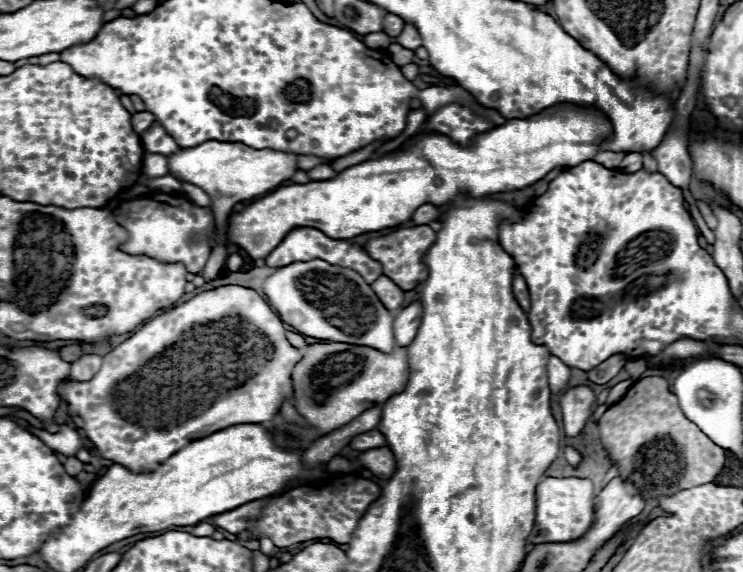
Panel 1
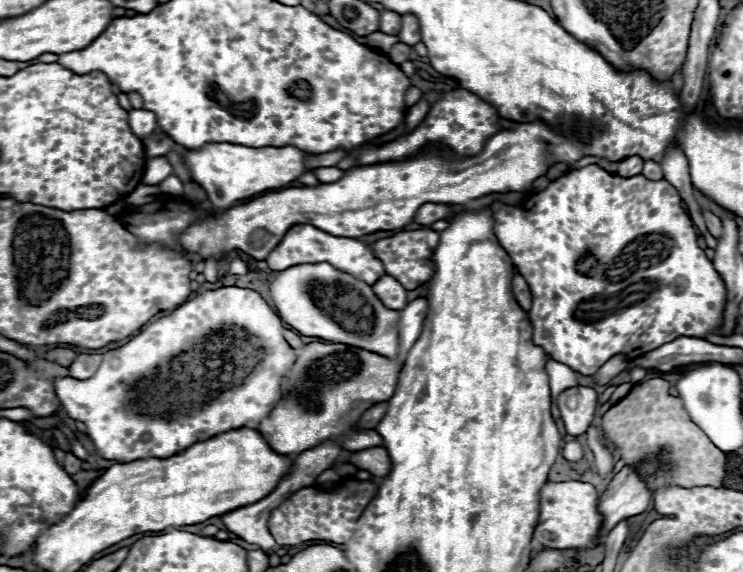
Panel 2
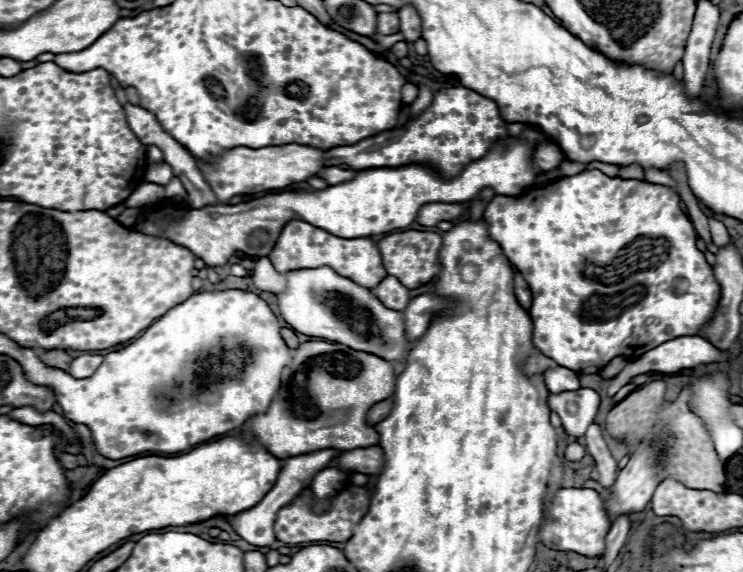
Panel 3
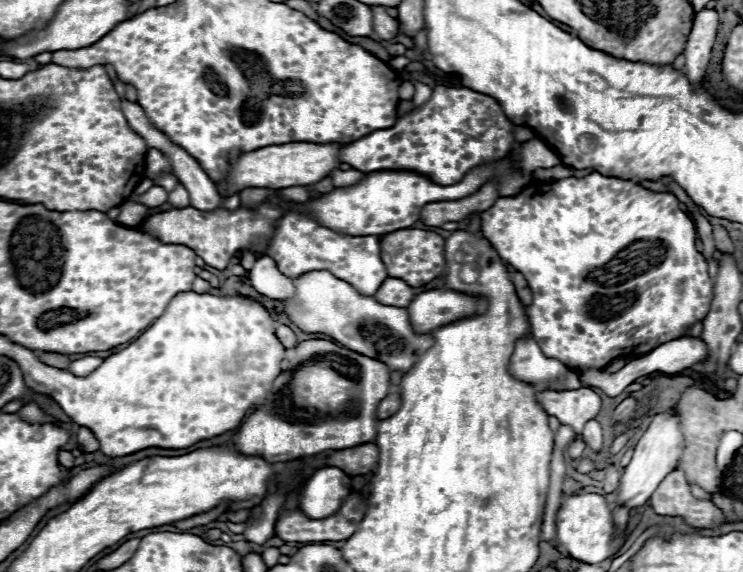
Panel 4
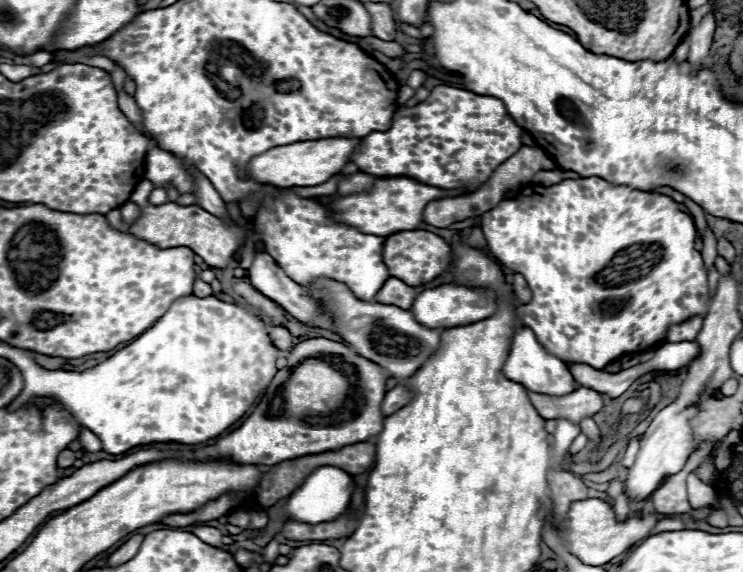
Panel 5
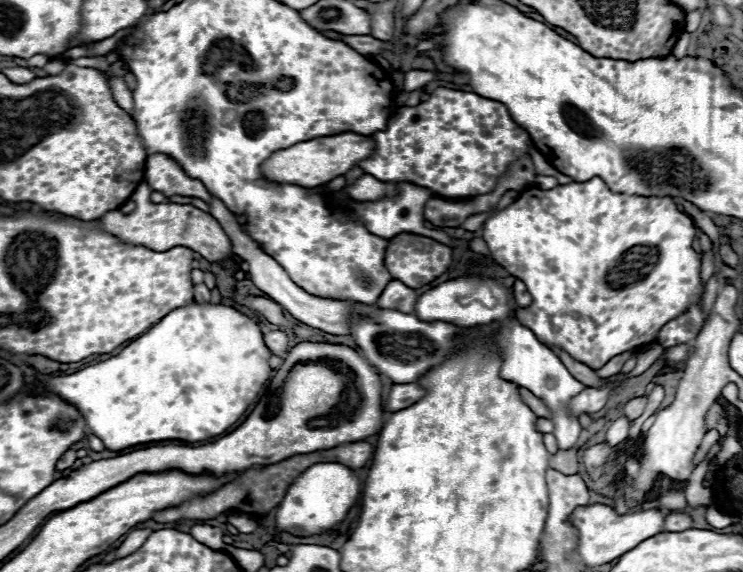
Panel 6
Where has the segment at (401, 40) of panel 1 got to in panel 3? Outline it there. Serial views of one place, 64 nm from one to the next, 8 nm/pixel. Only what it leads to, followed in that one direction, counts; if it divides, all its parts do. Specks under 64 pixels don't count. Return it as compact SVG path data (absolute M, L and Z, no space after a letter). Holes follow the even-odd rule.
M406 6L398 10L400 16L400 32L404 34L406 42L416 42L420 38L420 16L414 8Z

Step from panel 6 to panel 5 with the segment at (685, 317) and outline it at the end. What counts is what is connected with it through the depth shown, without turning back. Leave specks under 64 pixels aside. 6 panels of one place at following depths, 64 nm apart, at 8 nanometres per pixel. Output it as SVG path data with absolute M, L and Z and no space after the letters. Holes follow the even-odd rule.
M694 316L678 326L672 326L666 340L694 340L702 328L702 318Z

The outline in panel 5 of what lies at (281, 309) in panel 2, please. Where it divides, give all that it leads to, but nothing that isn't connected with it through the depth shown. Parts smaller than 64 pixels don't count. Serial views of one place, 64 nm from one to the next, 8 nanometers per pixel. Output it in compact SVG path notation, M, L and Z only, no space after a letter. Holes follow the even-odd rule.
M318 278L310 286L304 286L304 290L314 302L320 304L322 312L330 318L334 332L344 342L348 342L356 354L380 364L390 376L398 380L410 378L426 362L426 356L438 348L438 336L444 332L444 328L424 328L414 320L410 310L378 302L364 302L356 298L350 288L346 288L346 284L334 282L330 278Z

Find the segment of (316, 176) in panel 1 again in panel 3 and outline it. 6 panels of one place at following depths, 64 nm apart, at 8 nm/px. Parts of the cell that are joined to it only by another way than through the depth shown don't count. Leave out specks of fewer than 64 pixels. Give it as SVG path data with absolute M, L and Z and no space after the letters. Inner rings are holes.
M328 166L328 168L322 168L318 172L318 178L326 180L328 184L340 184L340 182L352 180L354 178L354 170L342 170L338 166Z

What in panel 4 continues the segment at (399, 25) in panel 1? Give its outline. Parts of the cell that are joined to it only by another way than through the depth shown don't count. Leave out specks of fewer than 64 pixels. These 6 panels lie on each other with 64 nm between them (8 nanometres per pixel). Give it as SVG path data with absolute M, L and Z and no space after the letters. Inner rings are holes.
M374 6L372 12L374 12L374 32L376 32L376 36L382 38L382 40L394 38L398 34L398 20L388 16L382 6Z

